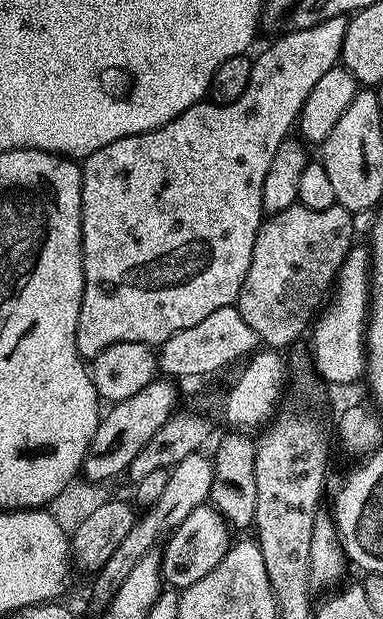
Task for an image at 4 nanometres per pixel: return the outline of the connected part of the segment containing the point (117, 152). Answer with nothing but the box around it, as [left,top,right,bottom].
[76,16,348,360]

